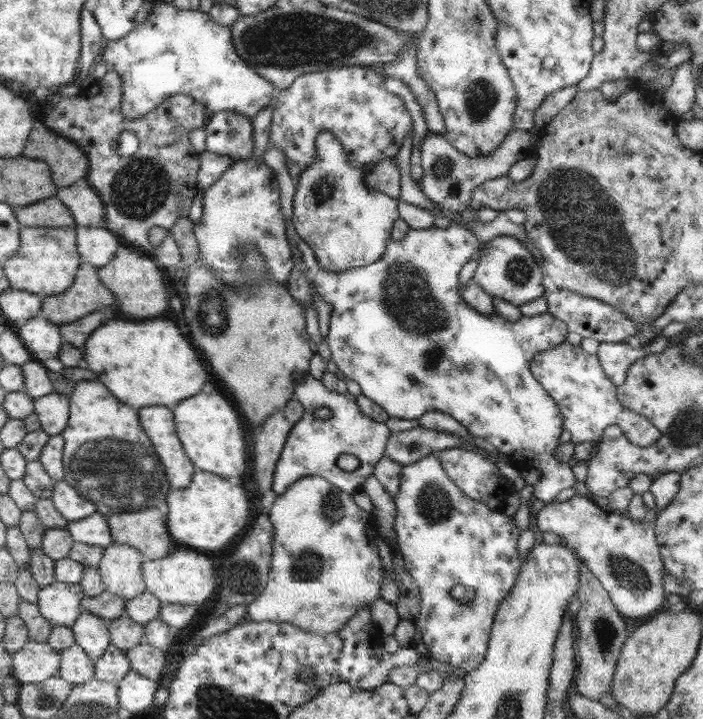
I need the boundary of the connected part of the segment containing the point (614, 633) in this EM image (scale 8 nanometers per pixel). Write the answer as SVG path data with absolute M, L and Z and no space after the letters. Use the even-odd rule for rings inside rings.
M579 558L577 560L580 572L576 597L580 600L580 609L575 617L576 630L578 630L576 648L580 659L577 666L579 673L576 676L575 692L590 700L600 701L611 690L619 654L630 633L626 631L626 624L622 621L623 616L616 610L615 604L601 582Z

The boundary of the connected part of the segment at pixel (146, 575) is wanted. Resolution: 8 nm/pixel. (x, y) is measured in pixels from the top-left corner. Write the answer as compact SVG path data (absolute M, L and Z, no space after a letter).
M172 550L164 558L147 560L142 563L141 573L147 591L156 596L162 604L200 606L211 598L217 588L216 564L206 556L190 550Z

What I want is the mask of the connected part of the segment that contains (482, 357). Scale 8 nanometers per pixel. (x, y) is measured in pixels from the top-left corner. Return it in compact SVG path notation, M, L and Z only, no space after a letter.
M452 222L448 228L439 228L432 226L427 229L410 229L403 239L390 239L387 242L386 250L382 256L372 264L360 266L357 270L346 270L341 274L317 273L313 279L317 293L320 298L328 304L332 304L330 317L329 332L327 335L327 345L331 352L331 358L334 364L338 366L338 372L342 373L346 380L354 380L362 389L362 395L368 397L378 406L382 407L391 418L402 420L418 419L420 416L434 410L440 413L448 414L454 421L468 429L473 436L485 438L490 444L495 446L500 453L507 455L511 463L516 466L518 471L538 469L541 472L540 480L533 486L533 494L536 498L543 500L545 503L551 503L562 490L574 488L575 494L585 496L589 494L587 486L579 482L578 478L572 473L572 465L564 464L555 457L555 452L560 444L560 434L564 430L564 420L560 415L560 410L556 402L548 395L548 392L542 388L534 375L531 373L530 363L532 357L538 352L547 351L558 344L566 341L568 334L567 324L556 318L550 313L538 314L535 316L522 315L516 322L503 318L498 312L491 315L485 315L472 308L461 297L459 286L459 272L479 249L481 241L474 236L472 231L466 226Z

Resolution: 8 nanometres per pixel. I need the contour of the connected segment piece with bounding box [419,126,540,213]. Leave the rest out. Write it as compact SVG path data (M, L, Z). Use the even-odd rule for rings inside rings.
M533 126L531 130L512 129L510 134L491 152L482 158L472 159L454 148L442 134L429 132L420 143L421 165L424 178L419 183L422 192L444 211L461 213L471 206L471 194L474 188L488 180L501 178L508 174L511 166L528 156L529 144L538 140L540 129Z

